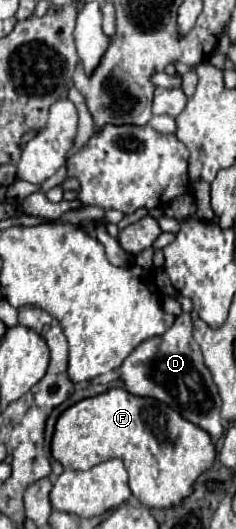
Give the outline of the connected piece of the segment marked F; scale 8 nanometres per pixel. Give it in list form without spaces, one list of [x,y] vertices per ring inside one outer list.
[[[109,389],[103,395],[83,399],[69,407],[55,425],[51,453],[65,469],[83,471],[107,459],[119,457],[129,471],[129,487],[133,497],[153,509],[171,509],[181,505],[183,499],[187,499],[193,493],[193,485],[199,479],[199,475],[209,471],[215,463],[215,443],[207,431],[183,419],[169,405],[149,397],[135,397],[125,389]]]

